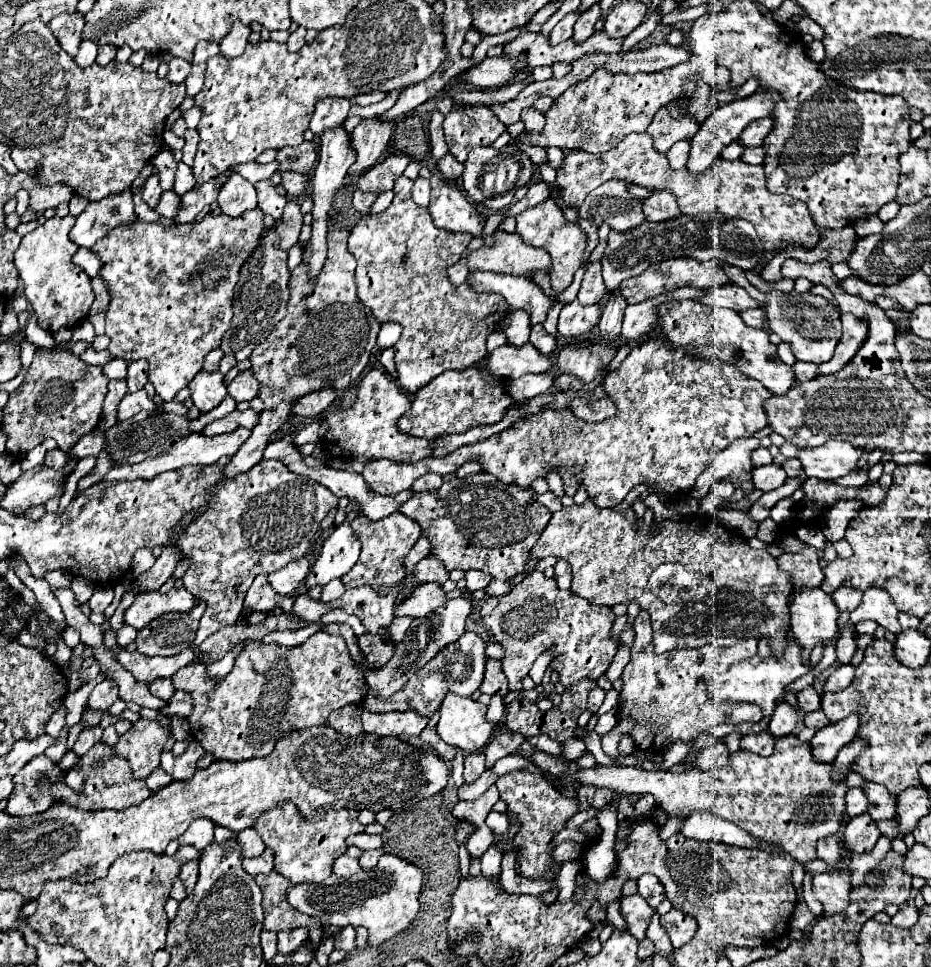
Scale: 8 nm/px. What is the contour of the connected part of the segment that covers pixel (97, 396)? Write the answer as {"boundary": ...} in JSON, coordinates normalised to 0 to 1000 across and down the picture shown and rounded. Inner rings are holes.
{"boundary":[[[42,360],[25,397],[10,407],[10,416],[3,422],[1,447],[8,451],[5,465],[23,472],[35,465],[46,453],[57,453],[63,465],[74,467],[87,451],[106,438],[115,397],[117,391],[111,387],[111,378],[96,378],[74,362]]]}

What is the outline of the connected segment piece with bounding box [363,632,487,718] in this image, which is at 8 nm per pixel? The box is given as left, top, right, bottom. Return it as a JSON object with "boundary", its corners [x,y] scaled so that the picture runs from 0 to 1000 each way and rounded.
{"boundary":[[[499,654],[491,664],[480,666],[480,670],[476,670],[454,691],[450,691],[437,703],[437,707],[431,714],[426,714],[422,720],[409,722],[396,711],[394,720],[390,724],[390,732],[394,732],[396,736],[446,734],[450,740],[463,743],[469,736],[469,732],[472,732],[472,728],[474,728],[474,724],[480,716],[487,716],[487,718],[493,718],[493,720],[506,720],[515,711],[515,707],[519,703],[519,697],[521,697],[521,685],[523,685],[521,668],[523,668],[523,664],[515,656]]]}

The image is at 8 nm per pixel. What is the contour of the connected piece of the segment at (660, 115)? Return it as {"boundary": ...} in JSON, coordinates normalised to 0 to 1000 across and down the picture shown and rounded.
{"boundary":[[[712,110],[706,114],[701,126],[695,132],[695,139],[699,139],[704,155],[714,159],[725,147],[742,145],[742,141],[747,141],[749,134],[751,134],[751,128],[742,118],[731,116],[729,122],[723,122],[719,112]]]}

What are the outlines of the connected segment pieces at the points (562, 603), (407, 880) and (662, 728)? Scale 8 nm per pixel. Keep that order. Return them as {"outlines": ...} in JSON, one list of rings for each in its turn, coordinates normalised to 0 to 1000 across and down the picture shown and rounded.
{"outlines":[[[[575,589],[549,612],[536,616],[536,627],[521,637],[519,643],[542,672],[540,695],[547,703],[547,714],[553,716],[562,714],[560,701],[568,697],[575,680],[594,666],[596,695],[600,695],[607,711],[626,701],[641,703],[654,691],[663,672],[663,662],[654,660],[658,639],[661,635],[656,629],[639,629],[637,625],[631,625],[631,620],[624,620],[624,616],[600,610],[594,598]]],[[[411,883],[401,900],[388,900],[368,910],[356,904],[345,914],[315,914],[310,918],[310,935],[325,945],[338,947],[345,956],[356,958],[394,958],[395,976],[405,981],[422,968],[435,964],[450,945],[450,927],[454,916],[454,900],[446,893]]],[[[689,631],[680,643],[682,662],[678,668],[678,683],[669,693],[669,730],[665,734],[663,751],[646,763],[646,774],[654,784],[665,784],[665,763],[667,759],[678,759],[684,763],[686,776],[712,776],[723,765],[742,765],[749,763],[753,757],[762,755],[768,749],[783,747],[815,747],[820,736],[813,730],[801,726],[781,726],[772,728],[762,724],[759,707],[770,695],[781,695],[781,691],[798,680],[807,680],[813,674],[813,664],[809,660],[796,662],[789,668],[777,670],[759,666],[755,670],[740,670],[740,672],[723,672],[714,676],[701,674],[701,651],[699,651],[699,637],[695,631]]]]}

